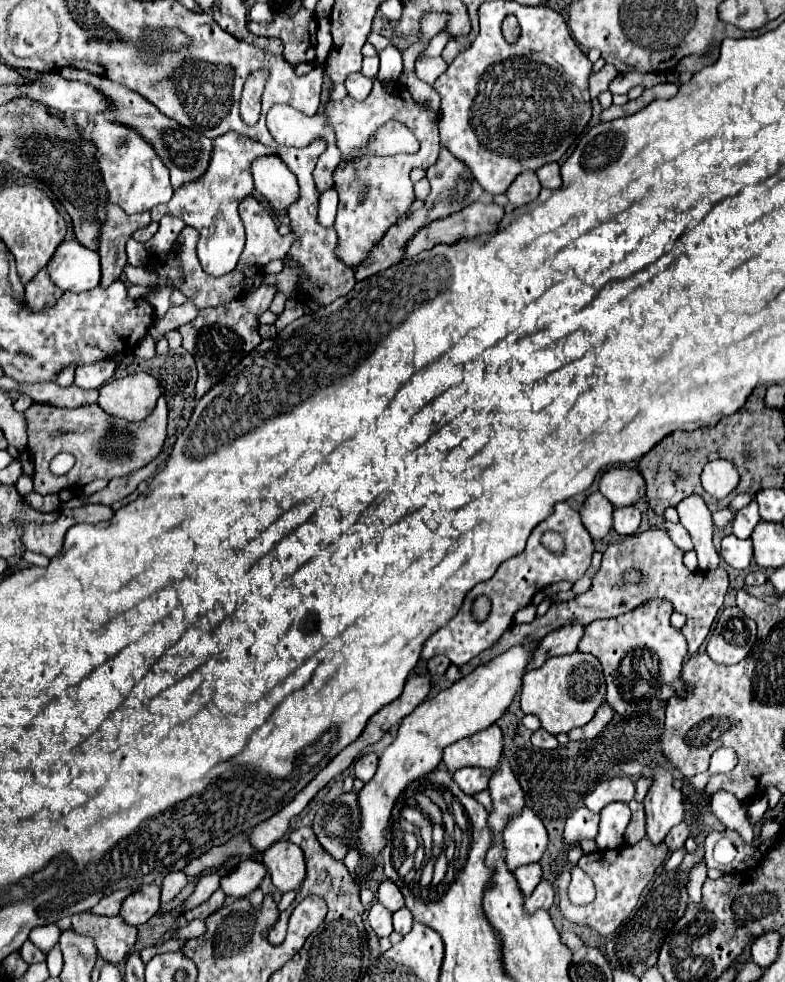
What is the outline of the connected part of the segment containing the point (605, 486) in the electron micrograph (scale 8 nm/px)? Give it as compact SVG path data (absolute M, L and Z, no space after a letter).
M615 466L603 474L599 490L615 508L633 506L645 496L645 480L635 468Z

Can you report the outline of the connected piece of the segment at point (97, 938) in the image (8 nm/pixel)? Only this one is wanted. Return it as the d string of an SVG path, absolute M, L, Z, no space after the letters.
M83 912L59 920L57 926L61 932L73 930L91 938L97 946L97 954L111 964L123 962L137 940L137 928L129 926L121 916L99 916Z

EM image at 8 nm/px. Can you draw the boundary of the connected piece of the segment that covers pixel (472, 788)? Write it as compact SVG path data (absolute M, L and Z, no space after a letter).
M459 768L457 772L453 772L453 780L455 784L469 796L481 792L487 788L487 782L491 778L491 770L485 768Z

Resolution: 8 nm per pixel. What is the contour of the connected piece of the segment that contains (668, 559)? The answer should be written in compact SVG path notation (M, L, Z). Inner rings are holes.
M651 528L647 532L621 538L619 542L611 544L603 552L601 570L593 578L593 586L591 586L589 592L585 592L581 596L575 596L573 600L553 604L547 610L547 614L537 616L529 624L511 626L503 634L503 638L499 638L499 642L493 648L479 654L477 662L485 664L485 662L493 660L501 652L507 652L509 648L513 648L517 644L537 642L543 636L547 636L551 630L563 628L563 624L567 624L567 622L583 622L583 626L585 626L585 624L589 624L593 620L599 620L599 618L613 618L613 616L625 614L625 612L633 610L635 606L641 606L643 602L647 602L651 598L667 598L673 604L675 612L687 616L687 622L681 628L681 632L687 638L689 654L697 652L699 646L703 644L703 640L707 638L707 634L711 630L711 624L713 624L713 620L715 620L719 609L723 605L729 587L729 578L727 572L722 568L715 568L715 570L709 570L709 572L703 572L703 570L689 572L687 566L683 564L683 554L685 552L679 550L669 540L669 536L659 528ZM625 570L641 572L641 582L637 582L637 584L627 582L625 584L623 582L623 572ZM501 640L503 640L503 646L501 646Z

